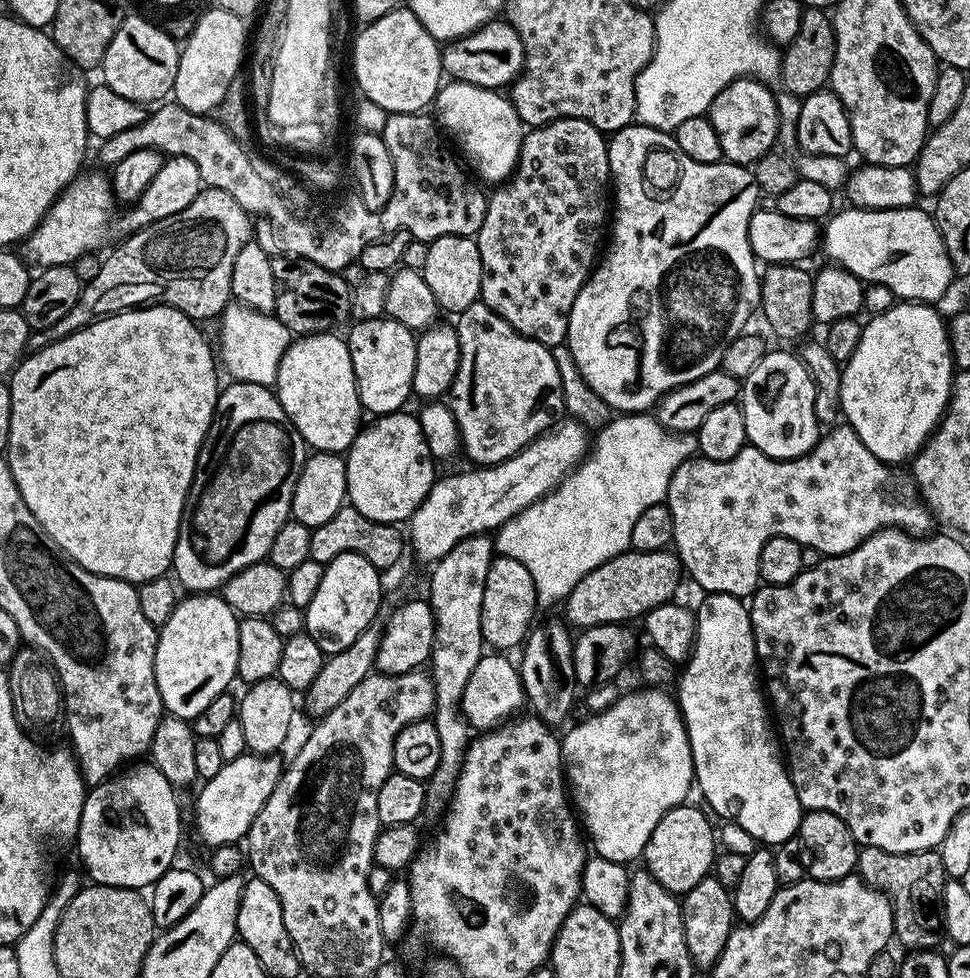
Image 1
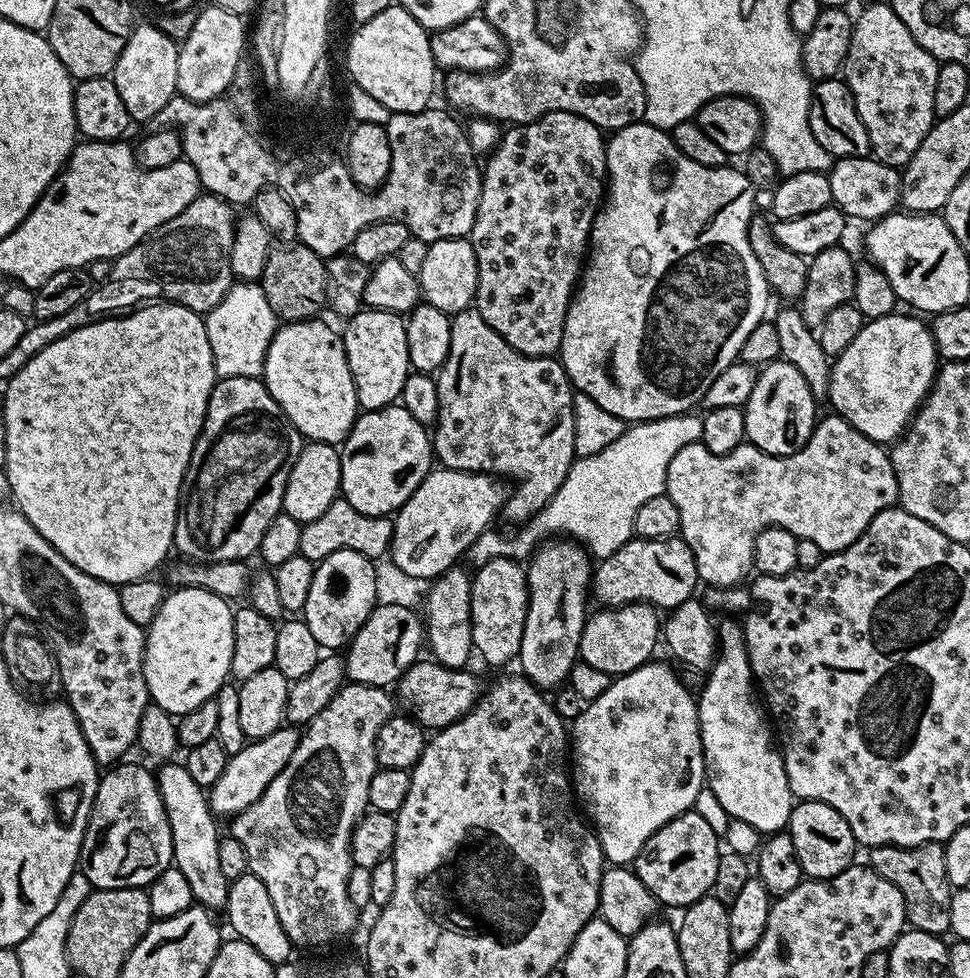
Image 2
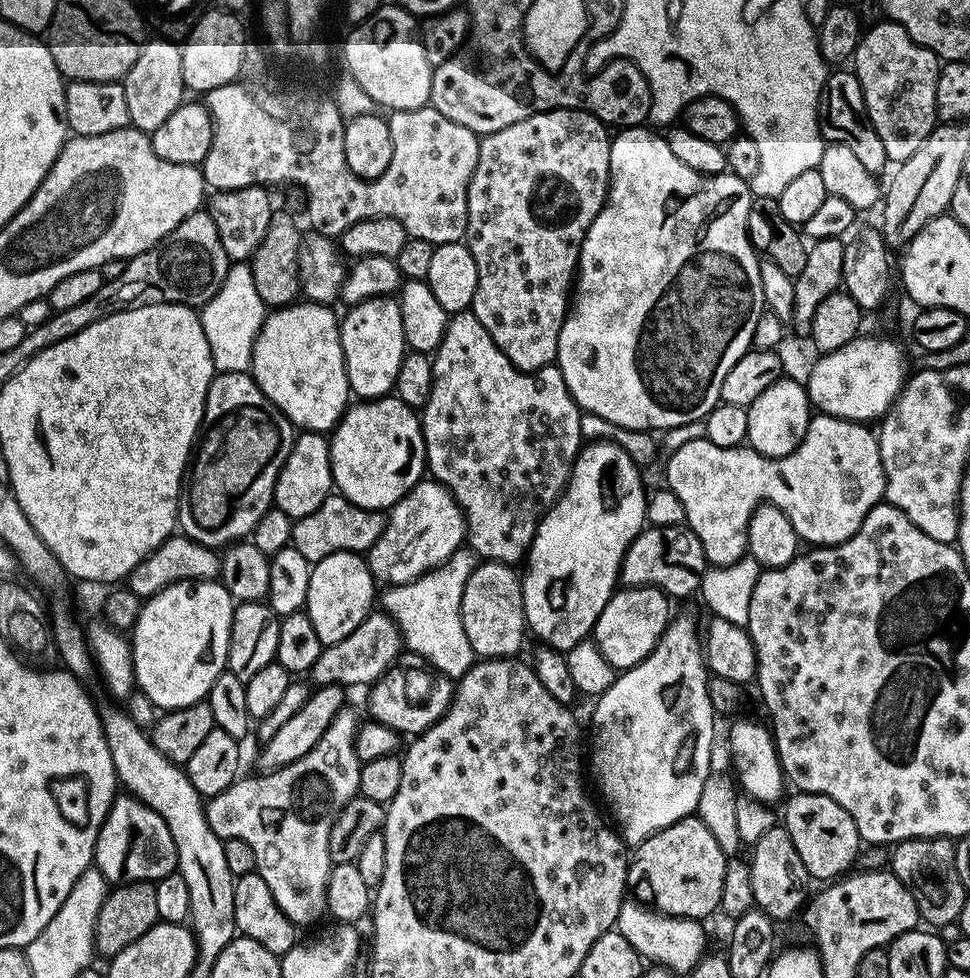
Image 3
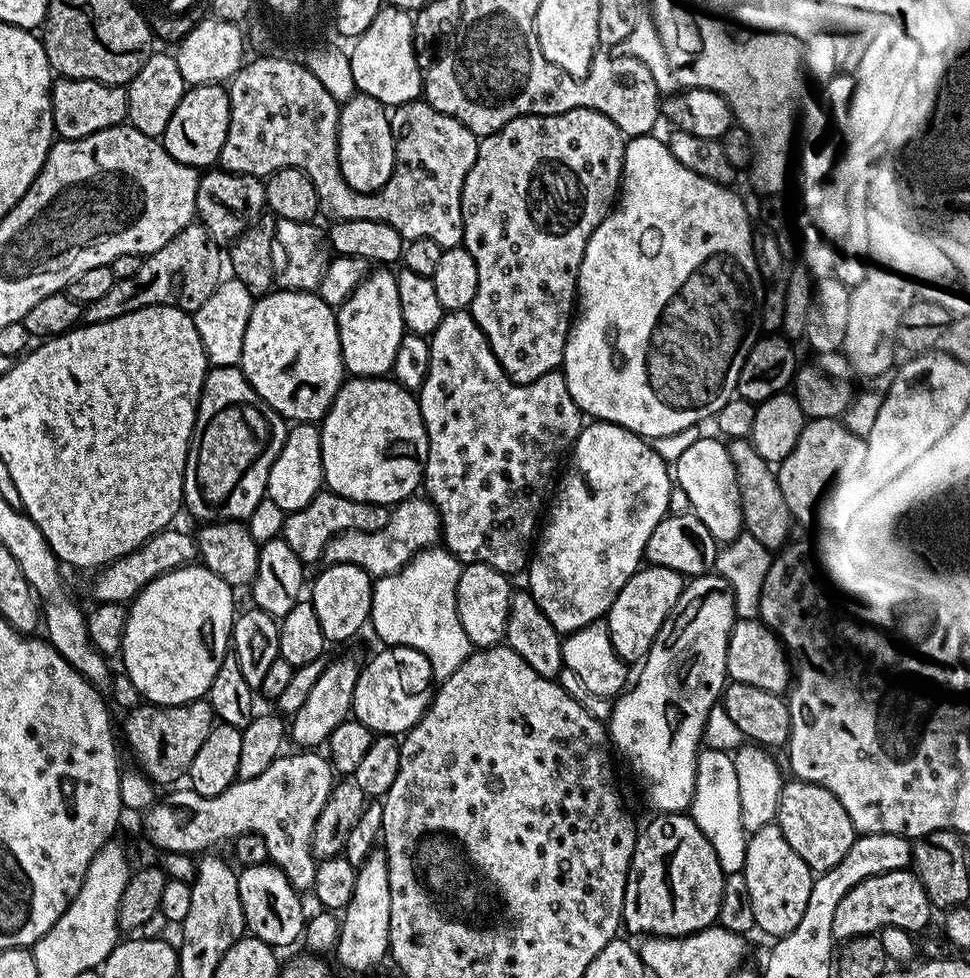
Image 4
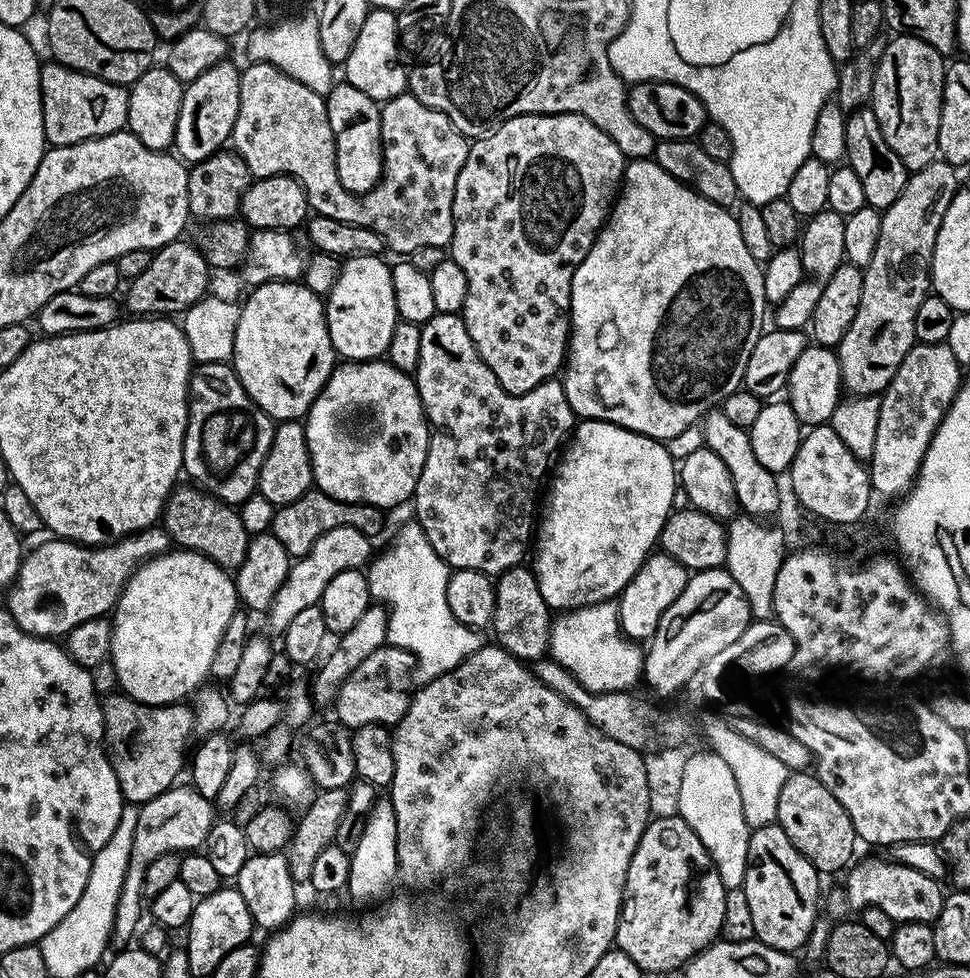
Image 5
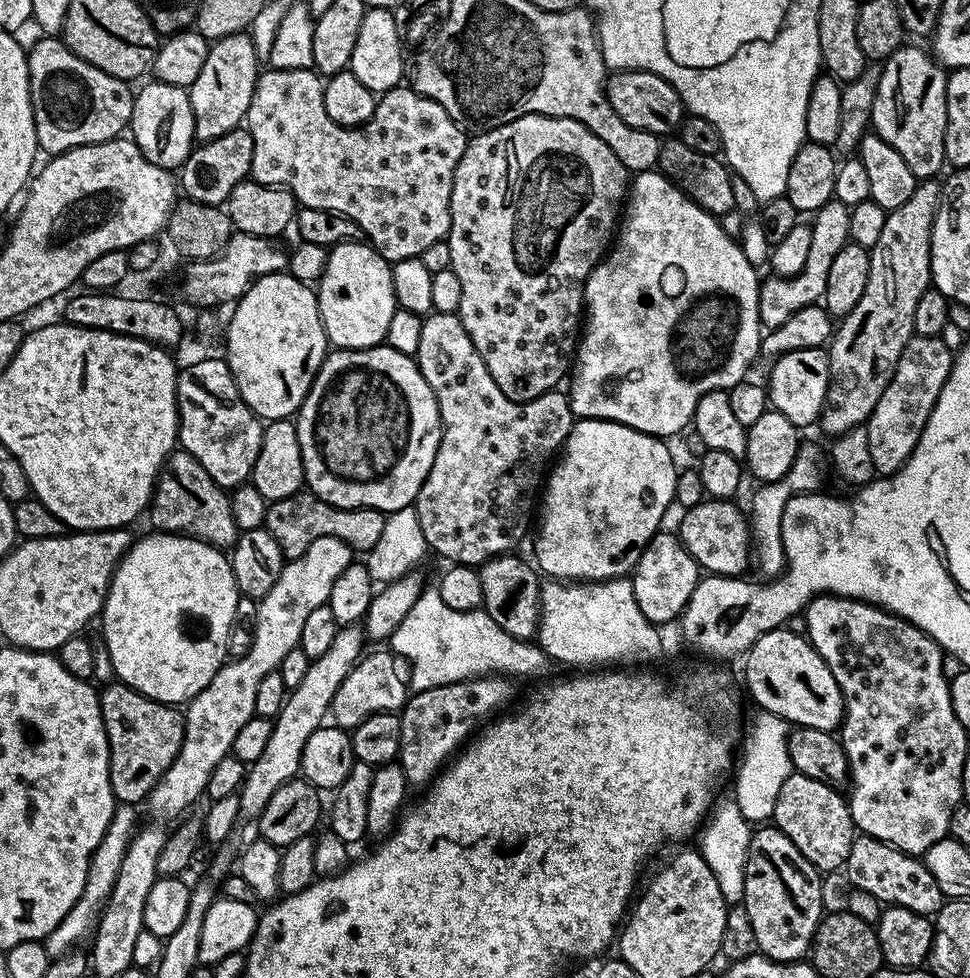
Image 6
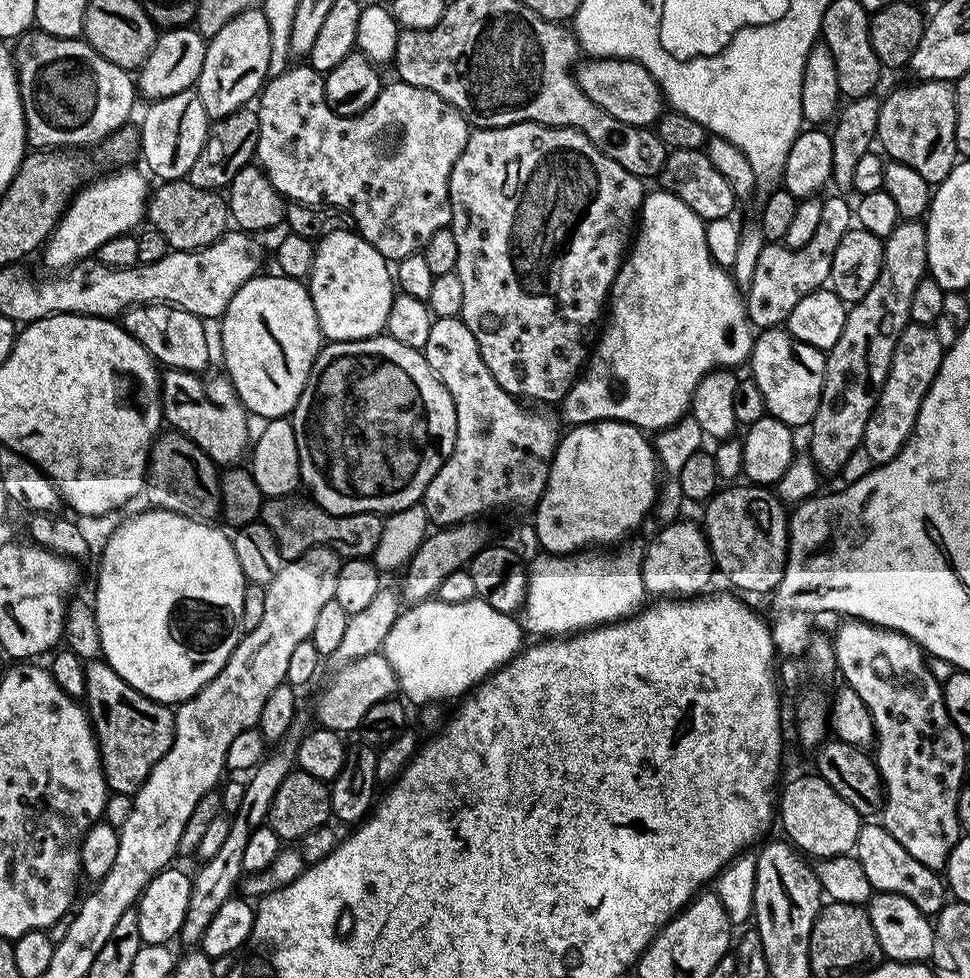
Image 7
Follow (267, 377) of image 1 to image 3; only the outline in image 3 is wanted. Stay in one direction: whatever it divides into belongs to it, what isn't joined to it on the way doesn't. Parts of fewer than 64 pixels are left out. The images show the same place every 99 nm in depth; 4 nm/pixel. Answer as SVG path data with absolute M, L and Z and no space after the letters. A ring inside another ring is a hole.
M234 262L229 265L226 278L218 294L207 301L200 312L203 333L210 345L212 366L215 371L245 372L252 365L253 344L264 324L266 305L258 295L251 265Z

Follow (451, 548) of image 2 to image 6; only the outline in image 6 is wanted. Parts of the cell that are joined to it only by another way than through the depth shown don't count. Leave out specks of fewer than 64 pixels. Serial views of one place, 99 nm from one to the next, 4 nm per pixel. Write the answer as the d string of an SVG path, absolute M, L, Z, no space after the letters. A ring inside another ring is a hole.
M318 538L318 542L310 542L306 546L306 554L287 561L284 569L278 574L278 582L270 586L267 594L258 601L256 610L256 629L252 631L252 645L245 656L229 659L217 670L214 678L199 694L190 701L184 712L184 741L174 758L174 762L166 770L166 774L152 787L148 795L146 807L156 816L176 816L187 813L188 808L199 796L205 795L210 774L218 762L222 762L224 756L231 753L234 746L234 737L238 730L246 726L252 717L256 715L256 699L258 698L258 686L262 684L262 678L266 678L271 672L277 671L280 663L293 651L299 649L302 638L302 625L312 611L318 610L318 606L327 604L330 598L330 590L334 590L334 582L338 574L346 570L346 566L354 563L354 549L342 538Z

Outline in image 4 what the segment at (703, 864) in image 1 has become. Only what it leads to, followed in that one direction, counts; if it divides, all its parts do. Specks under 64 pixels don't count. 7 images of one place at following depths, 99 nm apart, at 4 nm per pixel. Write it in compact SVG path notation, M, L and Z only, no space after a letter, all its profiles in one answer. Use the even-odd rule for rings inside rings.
M656 814L648 825L639 829L632 861L628 867L628 881L624 895L625 929L644 932L648 936L692 936L704 928L711 928L720 919L722 886L725 872L719 865L718 856L688 814Z

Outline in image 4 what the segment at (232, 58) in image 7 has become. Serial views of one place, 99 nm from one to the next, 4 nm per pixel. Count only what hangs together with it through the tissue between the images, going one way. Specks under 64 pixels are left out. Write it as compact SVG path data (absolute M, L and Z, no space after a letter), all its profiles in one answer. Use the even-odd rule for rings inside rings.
M198 84L184 93L178 110L166 122L162 137L164 148L180 164L197 170L207 170L219 161L220 151L226 142L230 126L230 98L224 84Z

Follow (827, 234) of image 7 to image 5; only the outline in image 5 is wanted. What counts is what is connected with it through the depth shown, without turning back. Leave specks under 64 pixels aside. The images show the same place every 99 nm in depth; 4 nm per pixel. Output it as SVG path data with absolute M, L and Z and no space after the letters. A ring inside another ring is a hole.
M827 210L811 217L803 225L798 247L807 278L800 280L798 286L794 286L794 290L790 290L790 294L786 294L786 298L782 298L782 302L775 305L775 327L782 330L804 330L811 325L814 306L818 306L818 298L822 298L822 290L826 290L830 274L834 274L834 270L838 270L838 266L845 263L843 229L844 217Z

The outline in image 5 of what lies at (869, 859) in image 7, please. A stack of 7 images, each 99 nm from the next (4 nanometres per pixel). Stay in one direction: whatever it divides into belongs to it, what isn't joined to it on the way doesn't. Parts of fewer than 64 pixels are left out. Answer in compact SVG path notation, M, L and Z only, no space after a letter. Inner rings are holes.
M891 858L864 860L861 864L853 863L846 874L848 904L853 910L869 908L873 904L878 906L878 910L886 910L893 922L931 925L944 905L946 892L936 885L939 884L937 877L922 874Z

